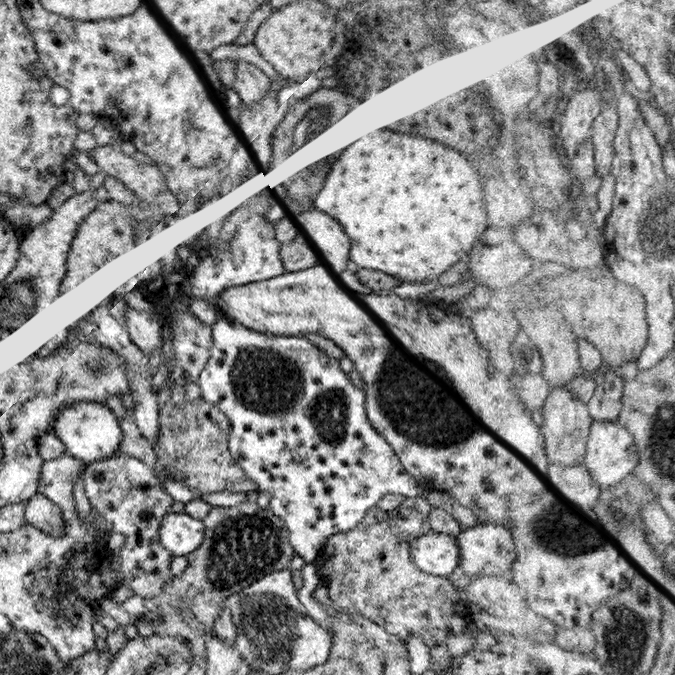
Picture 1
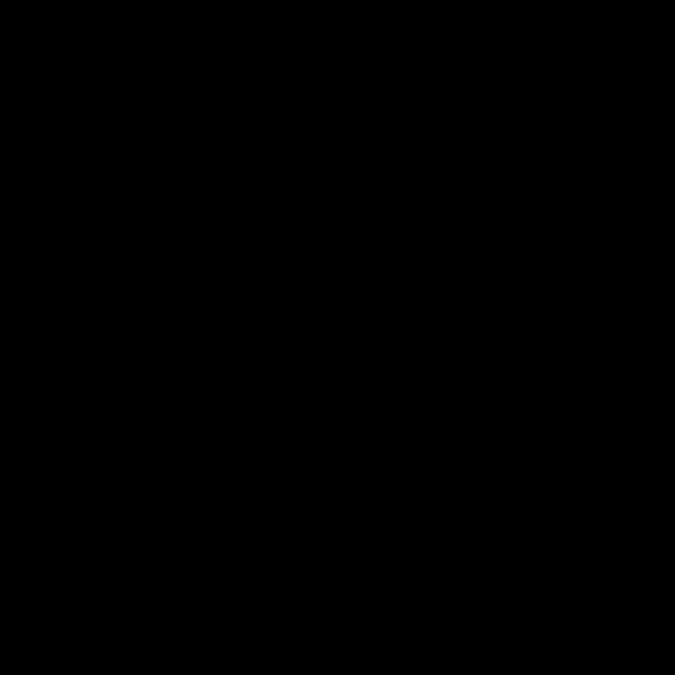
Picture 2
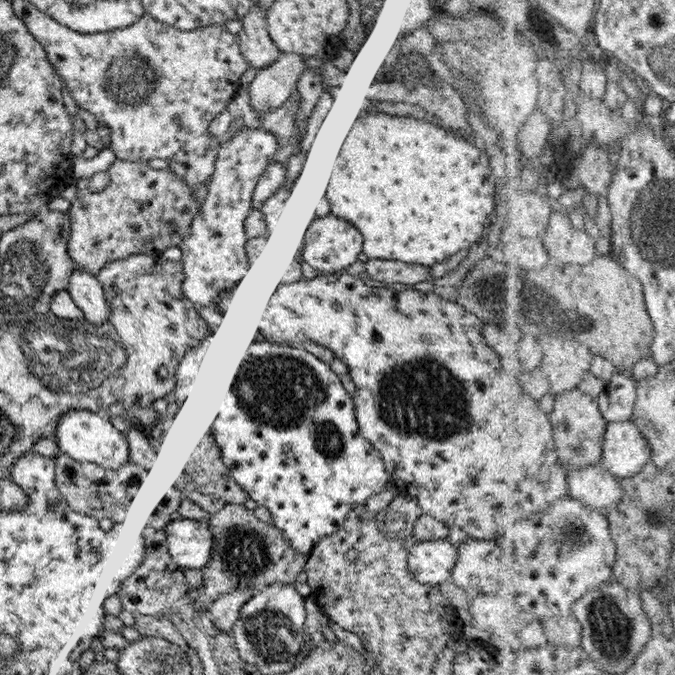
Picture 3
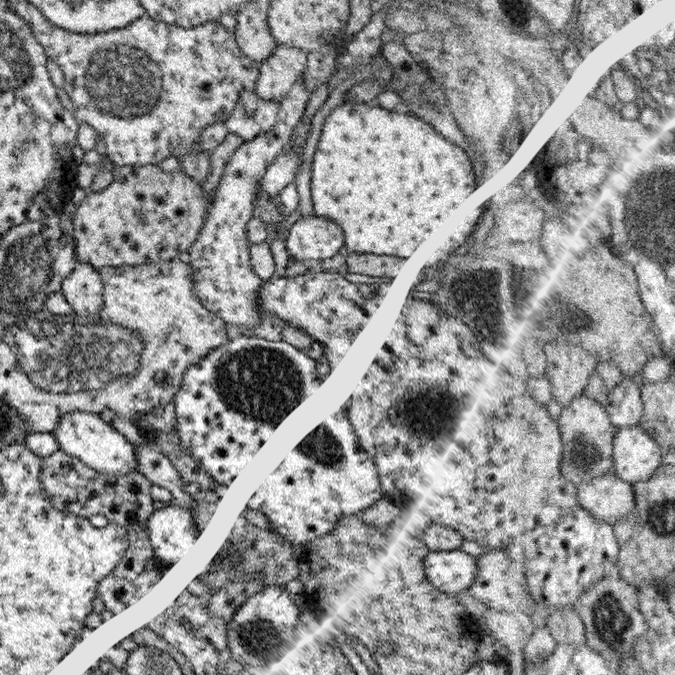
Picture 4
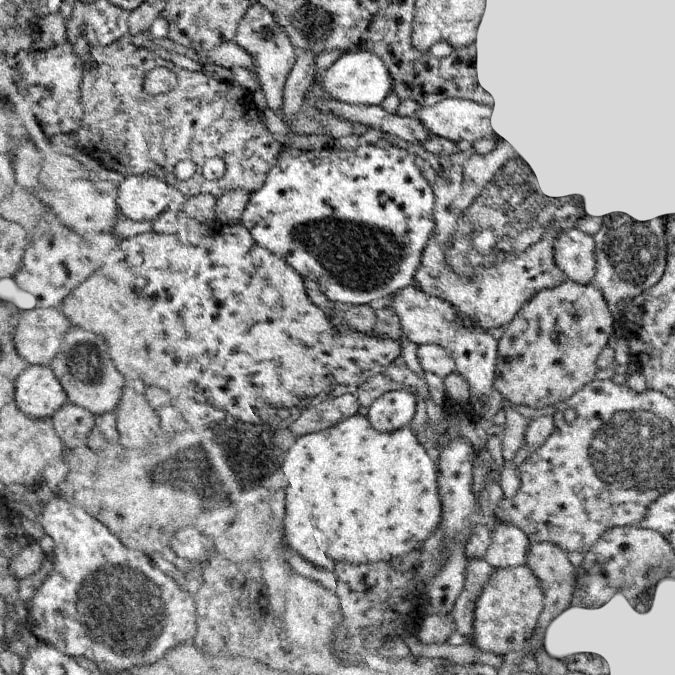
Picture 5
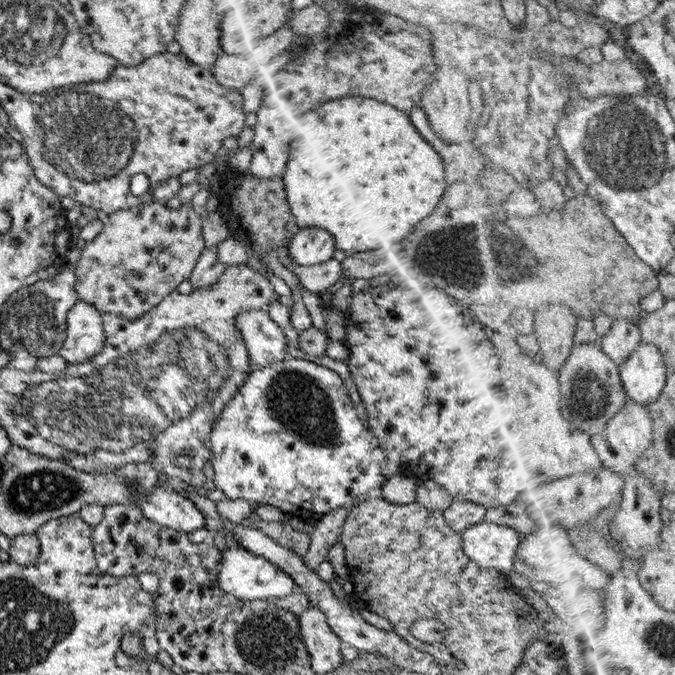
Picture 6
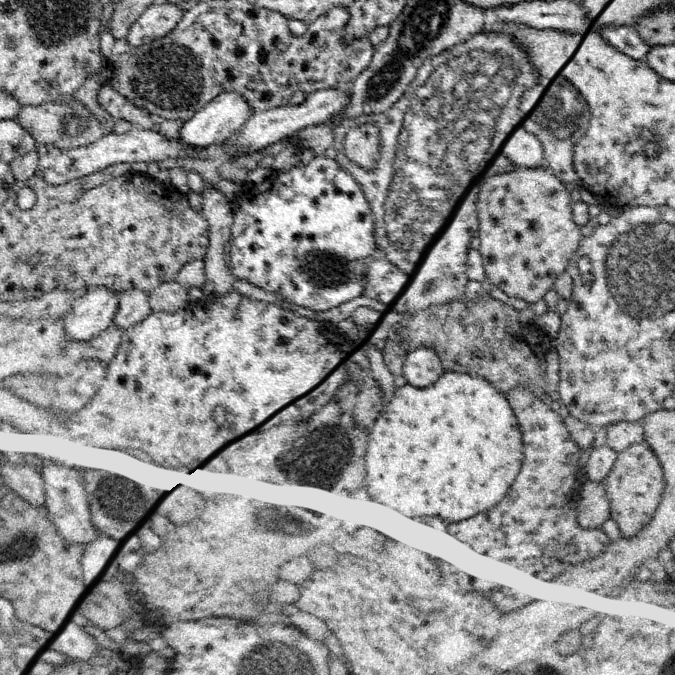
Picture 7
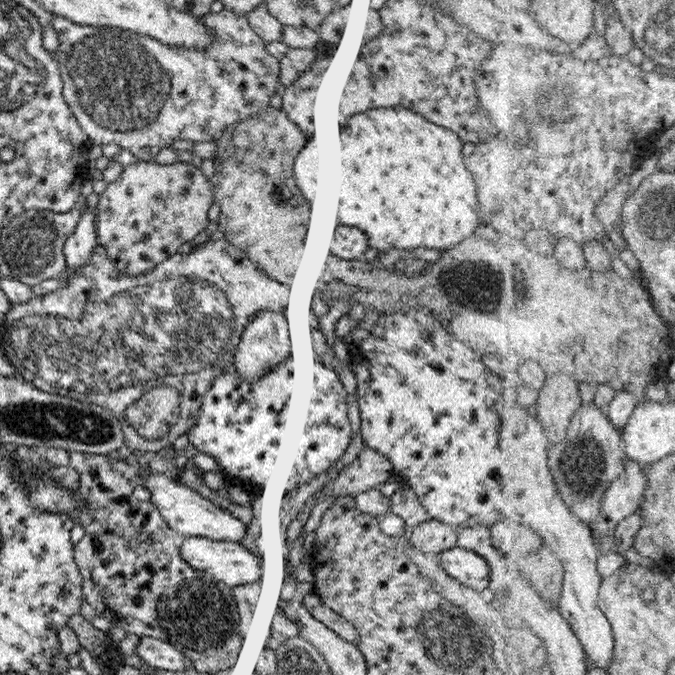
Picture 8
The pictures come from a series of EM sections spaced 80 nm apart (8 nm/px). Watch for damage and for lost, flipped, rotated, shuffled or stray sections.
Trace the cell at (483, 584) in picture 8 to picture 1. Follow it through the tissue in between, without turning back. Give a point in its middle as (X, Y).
(437, 555)

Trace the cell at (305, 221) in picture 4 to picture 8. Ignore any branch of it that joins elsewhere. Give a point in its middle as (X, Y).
(346, 243)

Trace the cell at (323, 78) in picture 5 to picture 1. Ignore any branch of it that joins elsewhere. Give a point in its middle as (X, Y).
(181, 535)

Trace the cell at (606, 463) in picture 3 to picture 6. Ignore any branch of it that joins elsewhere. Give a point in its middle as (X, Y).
(645, 375)

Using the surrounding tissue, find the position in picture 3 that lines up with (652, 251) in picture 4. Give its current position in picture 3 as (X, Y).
(656, 257)

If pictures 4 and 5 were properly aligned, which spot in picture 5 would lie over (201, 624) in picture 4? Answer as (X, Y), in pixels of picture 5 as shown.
(322, 20)

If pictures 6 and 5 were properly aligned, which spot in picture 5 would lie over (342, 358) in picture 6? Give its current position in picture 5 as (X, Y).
(326, 314)

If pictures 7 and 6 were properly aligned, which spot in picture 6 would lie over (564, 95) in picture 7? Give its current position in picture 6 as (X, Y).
(14, 324)

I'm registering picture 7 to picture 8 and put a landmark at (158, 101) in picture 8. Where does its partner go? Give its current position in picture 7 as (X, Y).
(620, 294)

